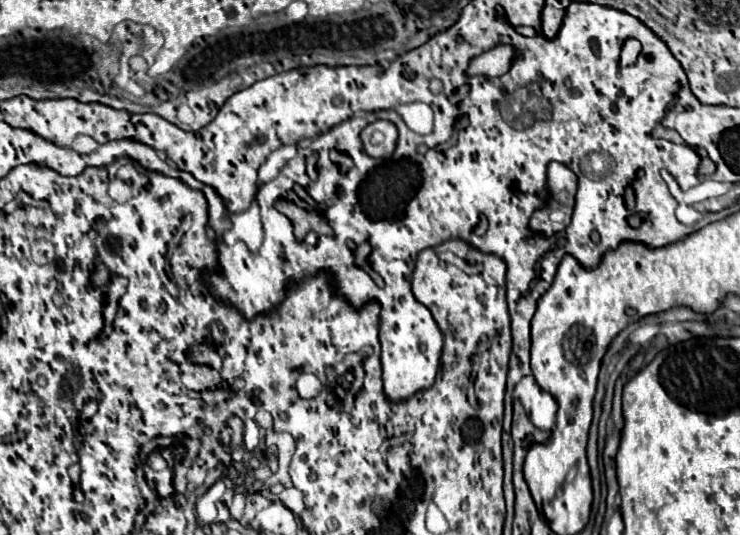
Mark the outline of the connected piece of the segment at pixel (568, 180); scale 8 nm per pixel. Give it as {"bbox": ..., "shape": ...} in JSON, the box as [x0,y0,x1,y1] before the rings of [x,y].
{"bbox":[547,162,577,192],"shape":[[[551,162],[549,164],[547,176],[549,176],[549,188],[551,188],[551,192],[575,192],[575,188],[577,188],[577,176],[571,170],[565,172],[565,168],[567,166],[561,164],[561,162]]]}

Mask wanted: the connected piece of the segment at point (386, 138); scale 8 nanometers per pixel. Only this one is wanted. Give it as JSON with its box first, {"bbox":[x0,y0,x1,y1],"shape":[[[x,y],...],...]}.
{"bbox":[361,120,397,158],"shape":[[[375,120],[363,128],[361,142],[369,156],[389,158],[389,154],[393,154],[393,146],[397,142],[397,128],[393,126],[393,122]]]}

